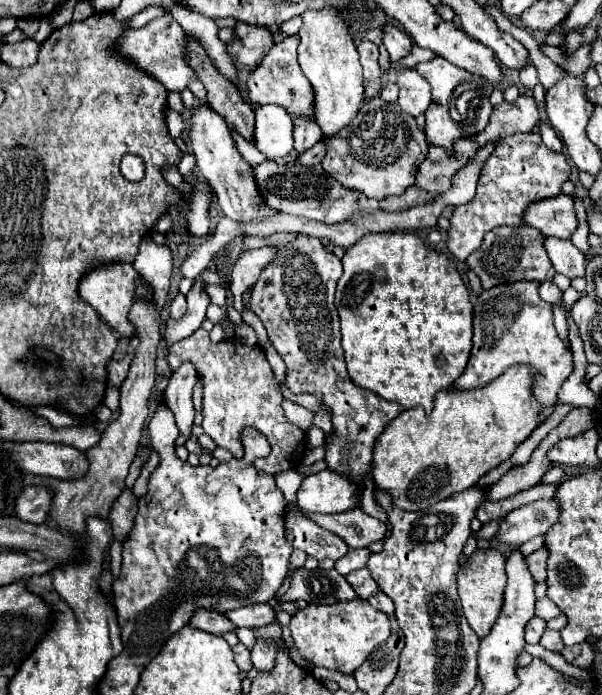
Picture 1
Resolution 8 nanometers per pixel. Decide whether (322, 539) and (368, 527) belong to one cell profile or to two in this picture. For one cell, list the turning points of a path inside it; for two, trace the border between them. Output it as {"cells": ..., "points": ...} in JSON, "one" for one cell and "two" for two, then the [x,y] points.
{"cells":"two","points":[[302,513],[310,520],[313,520],[313,523],[318,524],[320,528],[325,528],[340,536],[348,544],[349,548]]}

